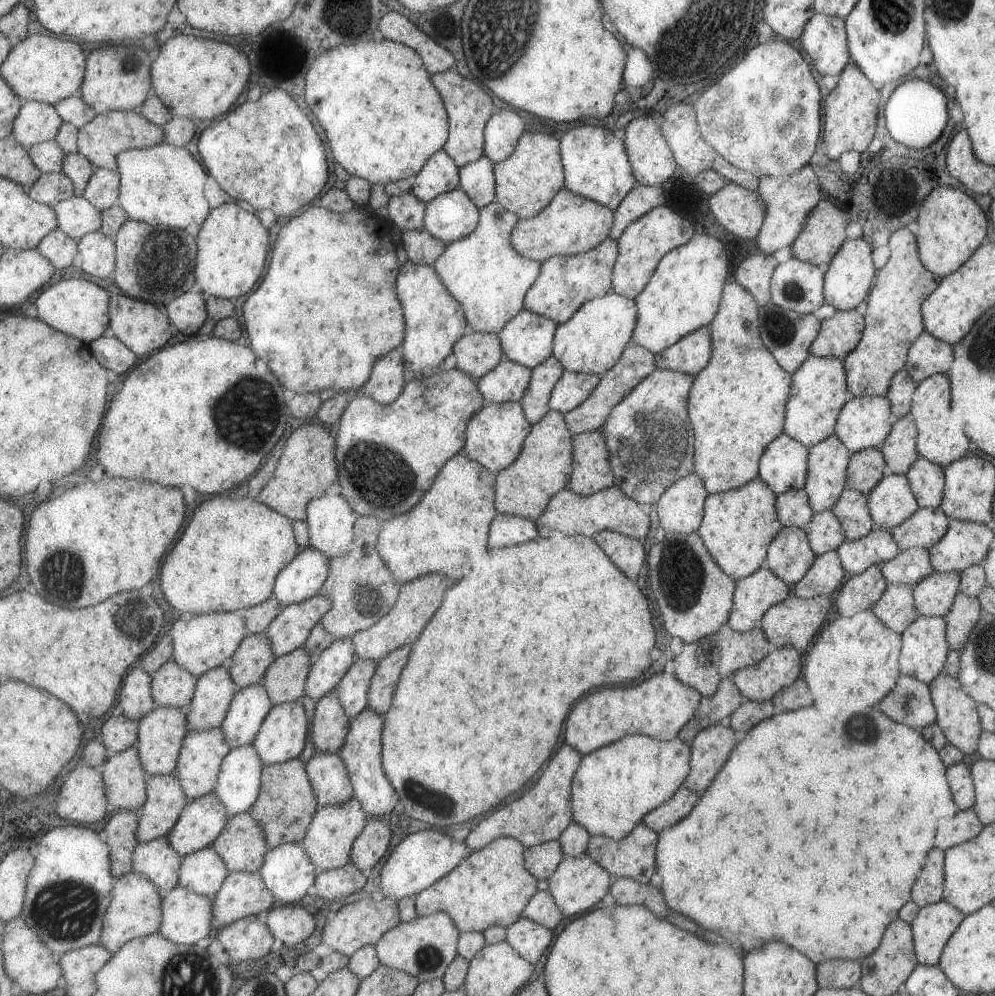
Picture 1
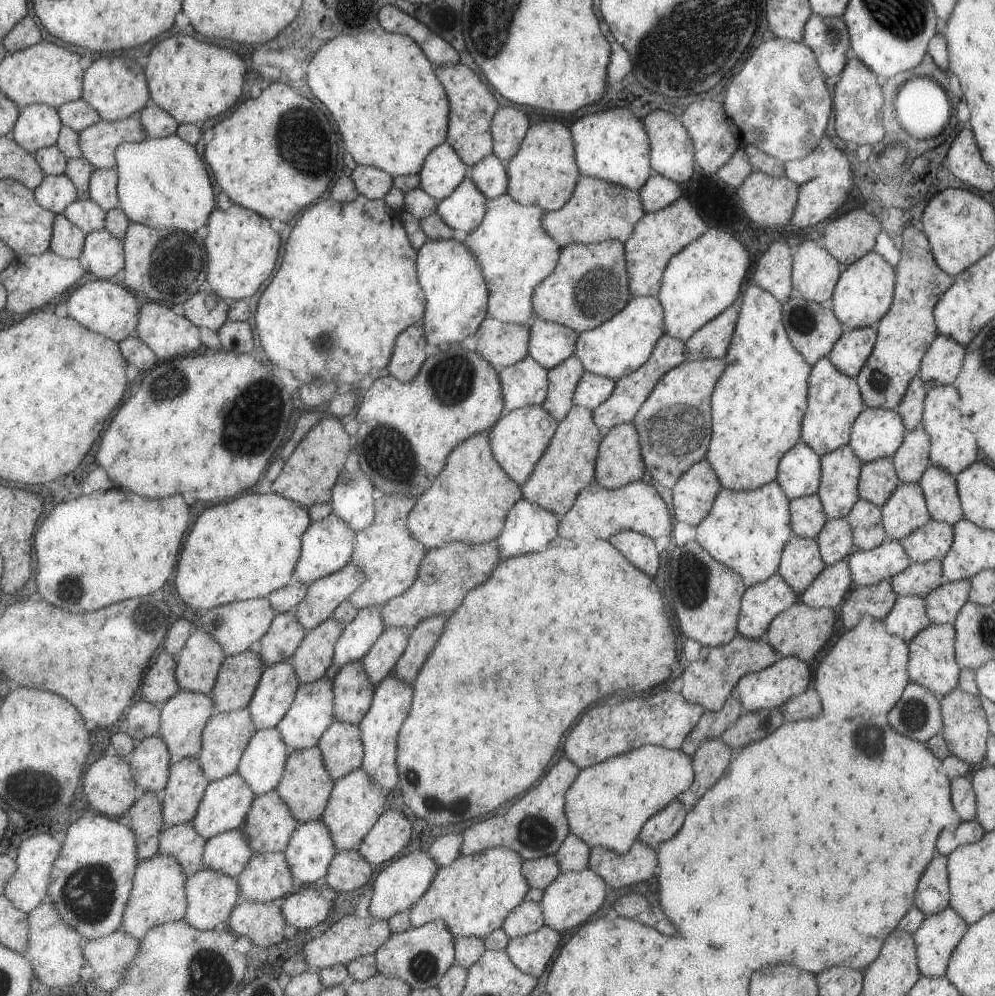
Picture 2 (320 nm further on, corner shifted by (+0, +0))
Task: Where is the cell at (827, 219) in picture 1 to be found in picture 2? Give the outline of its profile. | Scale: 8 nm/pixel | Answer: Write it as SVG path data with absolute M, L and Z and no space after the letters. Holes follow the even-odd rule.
M851 210L830 220L821 235L820 244L839 264L853 264L859 257L873 251L875 236L882 224L872 212Z

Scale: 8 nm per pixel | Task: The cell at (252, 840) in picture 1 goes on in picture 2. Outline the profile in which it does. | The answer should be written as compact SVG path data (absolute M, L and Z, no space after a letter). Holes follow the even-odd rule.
M275 788L255 797L243 831L256 854L273 851L285 853L299 826L301 824L294 812Z

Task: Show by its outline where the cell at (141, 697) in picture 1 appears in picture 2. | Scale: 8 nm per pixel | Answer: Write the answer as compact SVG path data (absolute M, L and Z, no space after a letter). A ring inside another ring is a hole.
M164 650L147 670L142 696L162 706L178 695L182 688L177 680L177 667L178 659Z

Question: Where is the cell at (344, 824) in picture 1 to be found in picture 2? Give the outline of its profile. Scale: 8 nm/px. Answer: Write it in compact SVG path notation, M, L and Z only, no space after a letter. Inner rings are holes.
M363 767L337 779L323 820L330 828L339 850L360 850L363 839L390 806L390 799L390 791L384 789Z

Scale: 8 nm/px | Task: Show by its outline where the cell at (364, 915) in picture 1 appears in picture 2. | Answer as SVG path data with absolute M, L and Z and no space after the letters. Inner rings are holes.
M371 914L368 917L345 915L321 936L312 938L306 943L303 947L303 957L309 966L316 966L321 971L338 964L347 966L359 957L374 955L393 935L389 921L376 919Z

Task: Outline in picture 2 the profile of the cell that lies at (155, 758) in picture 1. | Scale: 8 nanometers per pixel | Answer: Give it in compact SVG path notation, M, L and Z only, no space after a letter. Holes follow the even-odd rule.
M181 689L178 695L162 705L162 725L159 734L169 745L172 762L199 757L203 750L203 733L210 718L217 714L213 696Z

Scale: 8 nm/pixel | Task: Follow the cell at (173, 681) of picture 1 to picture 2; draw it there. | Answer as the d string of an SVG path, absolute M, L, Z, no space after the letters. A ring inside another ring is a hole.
M197 628L178 659L178 683L182 689L212 696L226 658L226 652L211 633Z

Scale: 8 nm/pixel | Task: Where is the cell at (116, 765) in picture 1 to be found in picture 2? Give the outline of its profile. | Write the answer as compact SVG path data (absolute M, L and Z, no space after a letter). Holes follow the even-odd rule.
M160 734L138 742L130 763L141 792L165 792L173 762L169 745Z

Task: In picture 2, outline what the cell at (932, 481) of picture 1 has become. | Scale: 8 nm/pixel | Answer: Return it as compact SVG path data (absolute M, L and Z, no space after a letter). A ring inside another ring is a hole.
M929 466L923 471L917 483L922 490L931 519L947 523L949 526L962 519L963 511L953 475L943 469Z

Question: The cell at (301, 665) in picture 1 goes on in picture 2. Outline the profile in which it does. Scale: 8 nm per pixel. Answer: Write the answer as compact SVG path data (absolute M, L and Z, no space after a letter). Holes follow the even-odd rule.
M331 617L313 631L306 632L306 638L291 658L301 684L316 683L327 676L344 629L343 623Z

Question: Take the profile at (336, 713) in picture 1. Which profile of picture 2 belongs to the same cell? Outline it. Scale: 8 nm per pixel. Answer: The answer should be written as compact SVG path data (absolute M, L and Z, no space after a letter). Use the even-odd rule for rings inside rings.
M362 661L346 664L334 679L335 714L339 721L360 723L368 715L376 686Z

